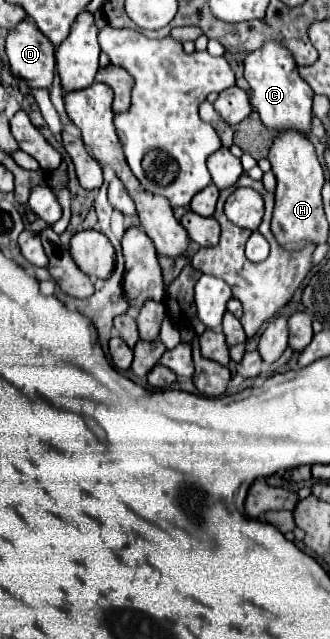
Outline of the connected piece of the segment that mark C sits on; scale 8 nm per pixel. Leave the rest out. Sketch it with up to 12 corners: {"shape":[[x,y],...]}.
{"shape":[[279,42],[245,58],[251,106],[275,132],[311,132],[313,92]]}

